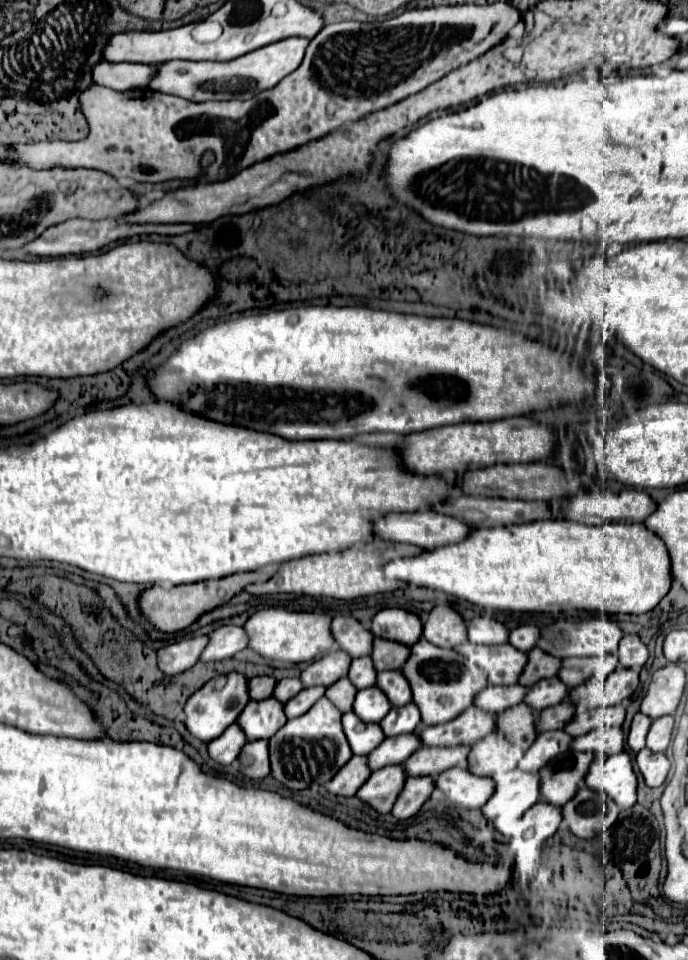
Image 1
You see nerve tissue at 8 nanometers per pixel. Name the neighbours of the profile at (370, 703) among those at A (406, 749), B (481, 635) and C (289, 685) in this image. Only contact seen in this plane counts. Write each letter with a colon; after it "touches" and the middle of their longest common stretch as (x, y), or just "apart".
A: apart
B: apart
C: apart

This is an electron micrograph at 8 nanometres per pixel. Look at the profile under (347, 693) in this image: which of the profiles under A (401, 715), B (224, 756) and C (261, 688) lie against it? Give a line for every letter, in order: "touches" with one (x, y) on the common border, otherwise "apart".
A: apart
B: apart
C: apart

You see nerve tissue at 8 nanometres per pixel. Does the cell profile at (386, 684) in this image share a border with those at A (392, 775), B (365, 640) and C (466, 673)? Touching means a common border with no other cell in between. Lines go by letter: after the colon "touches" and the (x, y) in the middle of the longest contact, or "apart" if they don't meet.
A: apart
B: apart
C: touches (408, 683)

